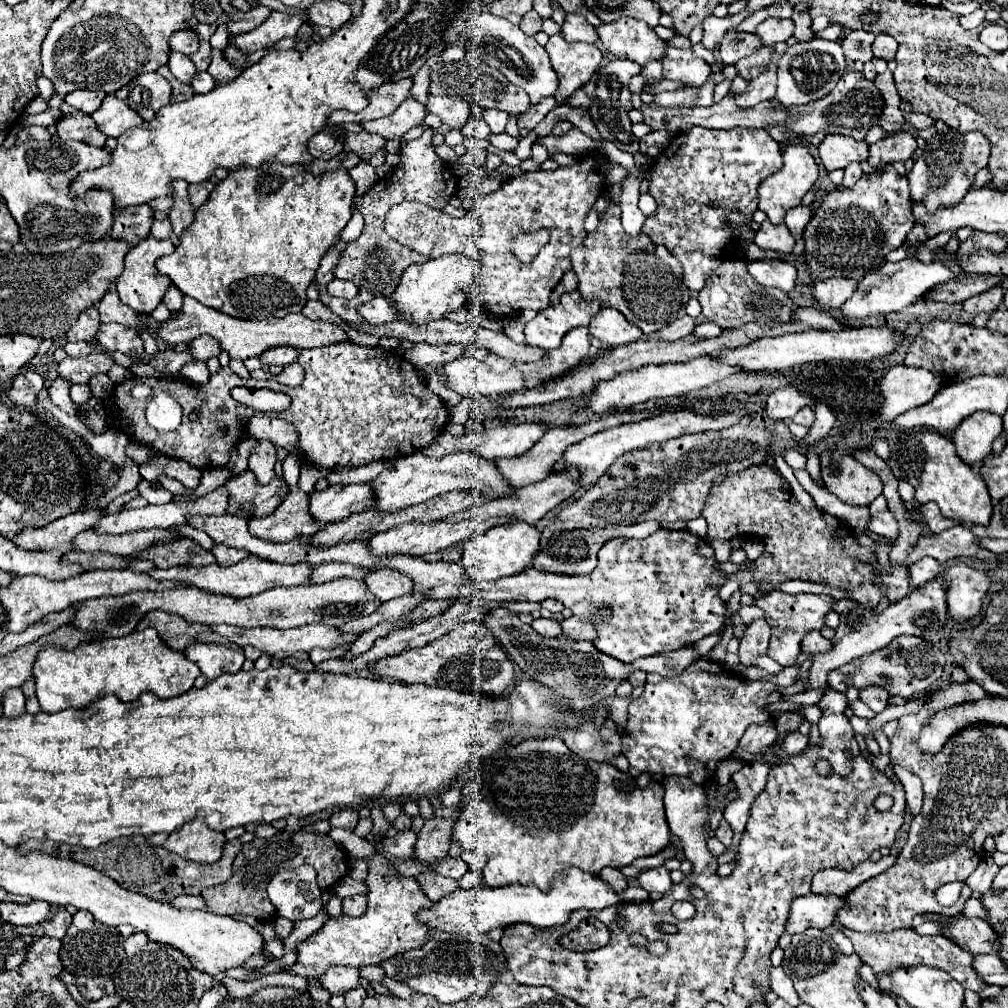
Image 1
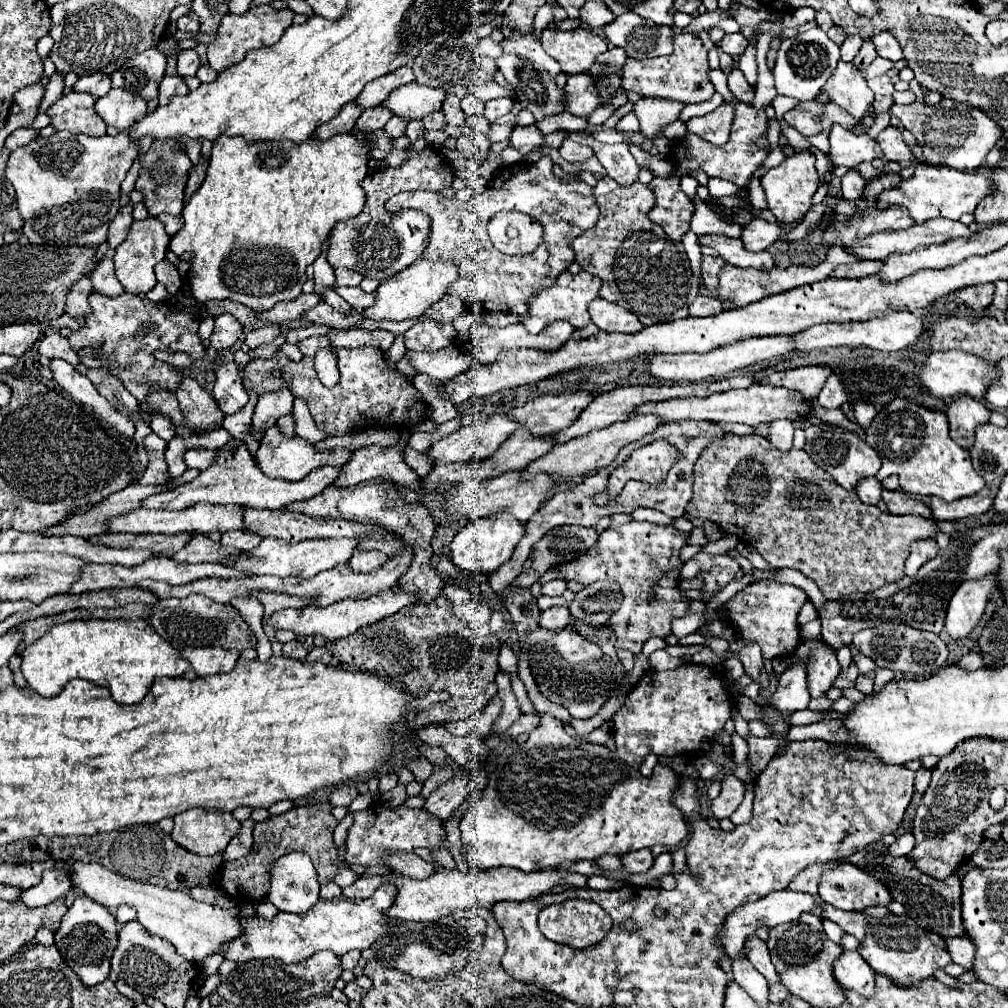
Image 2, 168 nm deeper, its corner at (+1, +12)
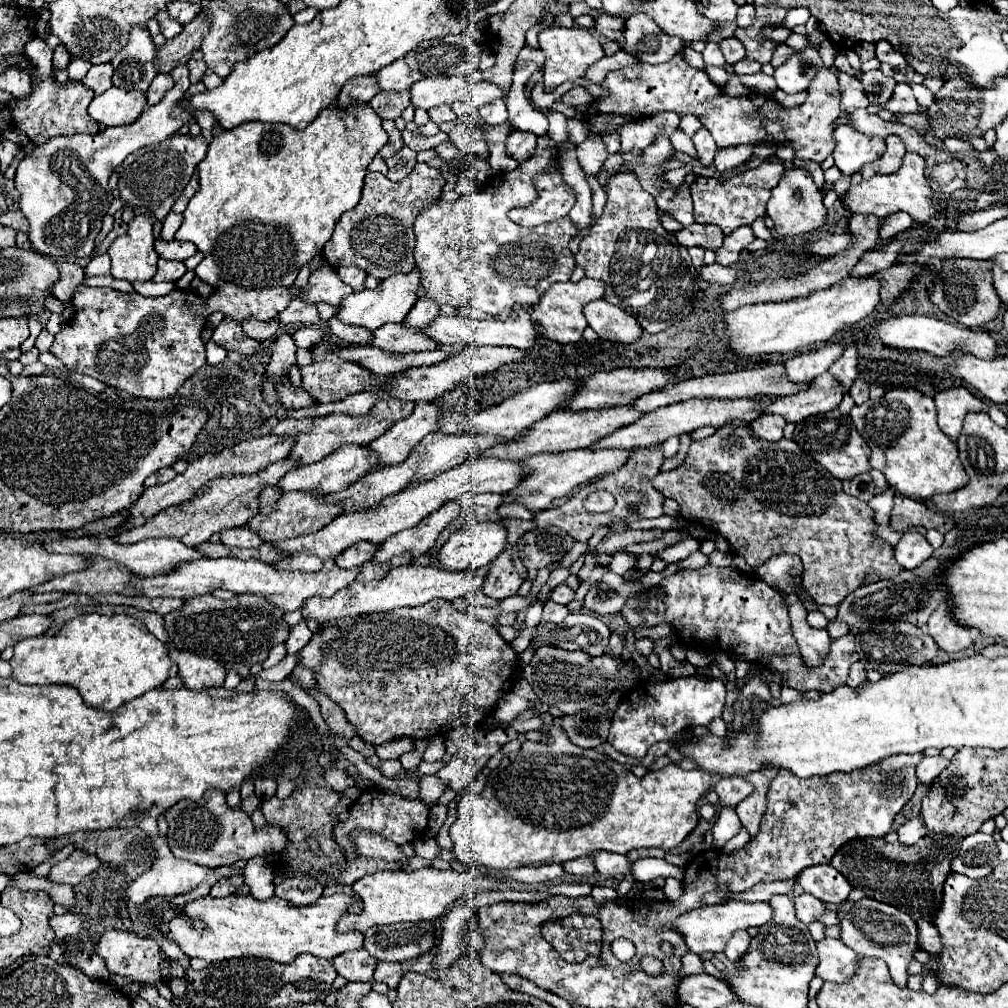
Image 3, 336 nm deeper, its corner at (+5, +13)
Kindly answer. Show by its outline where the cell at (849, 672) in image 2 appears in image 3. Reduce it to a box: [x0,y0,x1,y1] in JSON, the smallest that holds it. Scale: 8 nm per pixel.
[621,563,859,691]

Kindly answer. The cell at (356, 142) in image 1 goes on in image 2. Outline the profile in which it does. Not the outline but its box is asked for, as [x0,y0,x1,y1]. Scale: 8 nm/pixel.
[355,106,393,132]

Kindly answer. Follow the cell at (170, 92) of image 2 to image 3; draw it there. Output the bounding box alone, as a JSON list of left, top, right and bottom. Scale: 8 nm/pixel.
[147,73,173,105]

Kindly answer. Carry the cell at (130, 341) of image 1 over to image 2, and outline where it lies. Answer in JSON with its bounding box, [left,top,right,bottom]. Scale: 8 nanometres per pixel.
[69,290,205,402]

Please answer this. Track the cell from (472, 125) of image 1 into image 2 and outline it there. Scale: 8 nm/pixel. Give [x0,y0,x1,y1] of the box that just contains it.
[461,94,485,116]

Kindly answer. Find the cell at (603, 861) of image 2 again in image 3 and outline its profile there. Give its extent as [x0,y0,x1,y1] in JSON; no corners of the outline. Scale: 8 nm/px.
[563,857,595,875]

